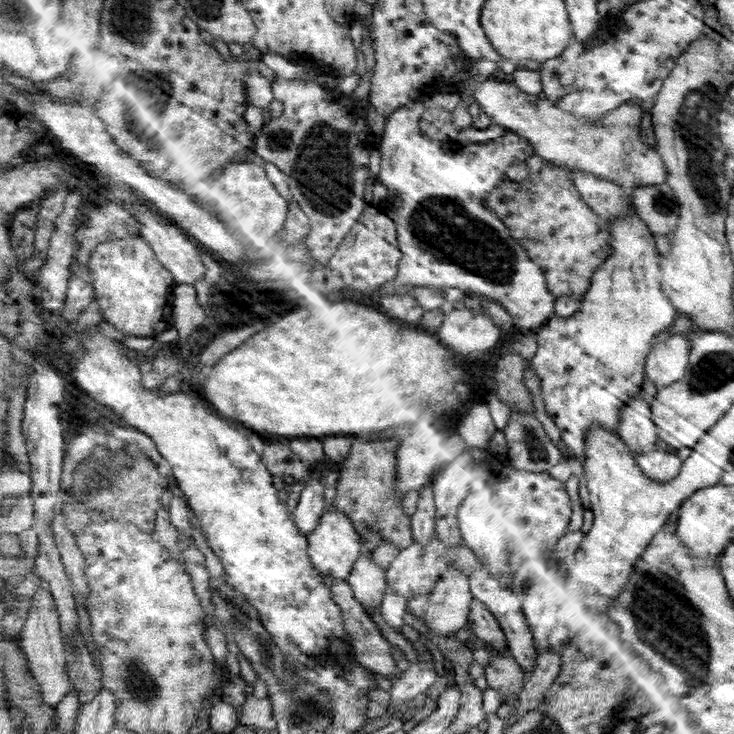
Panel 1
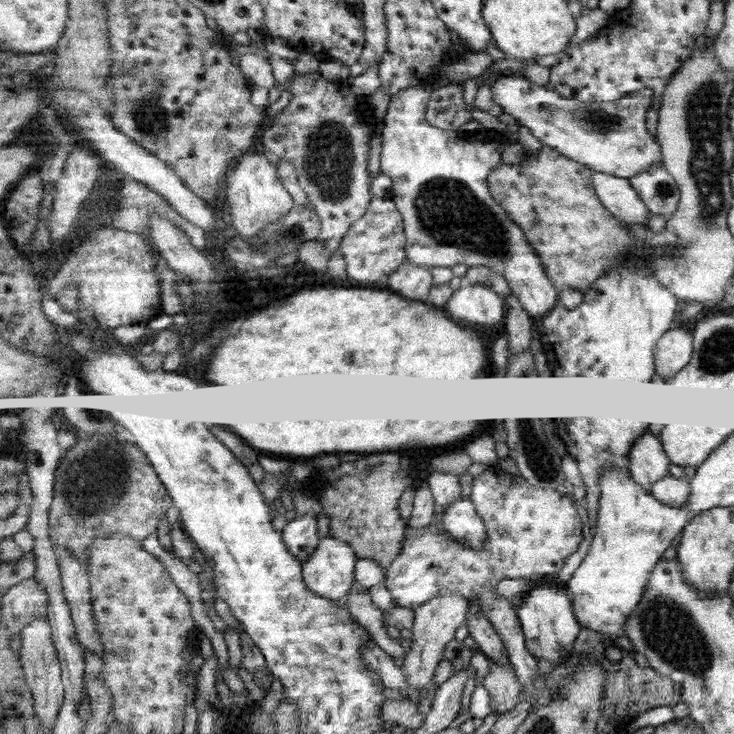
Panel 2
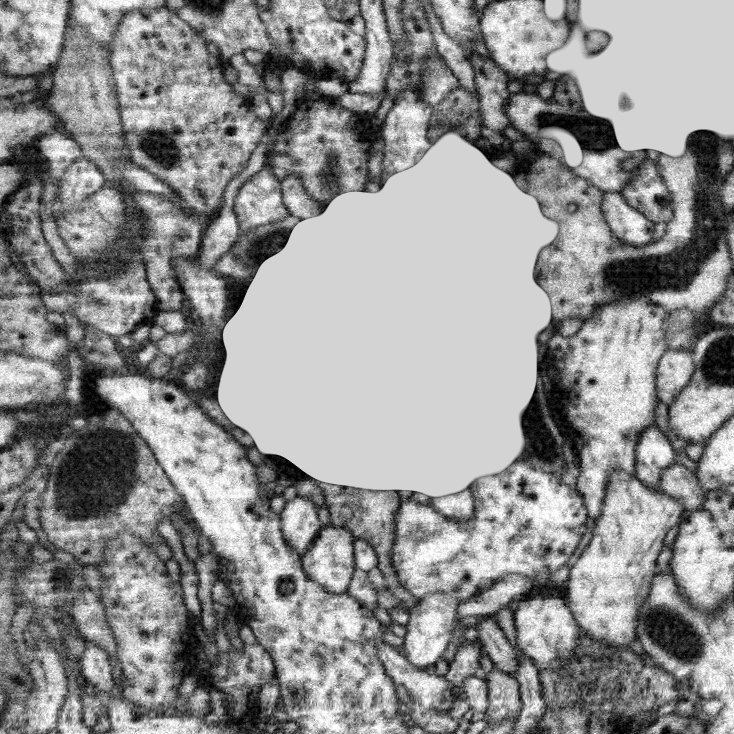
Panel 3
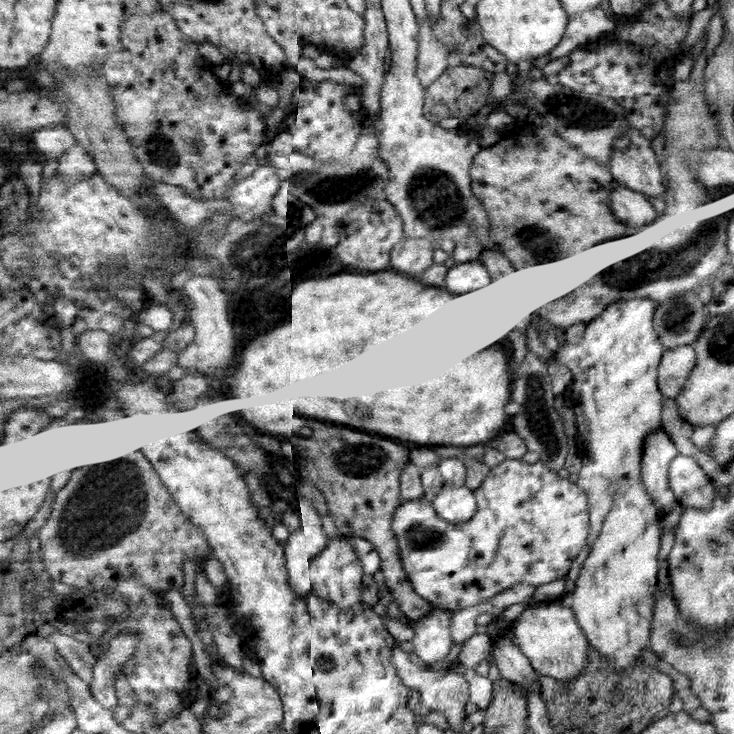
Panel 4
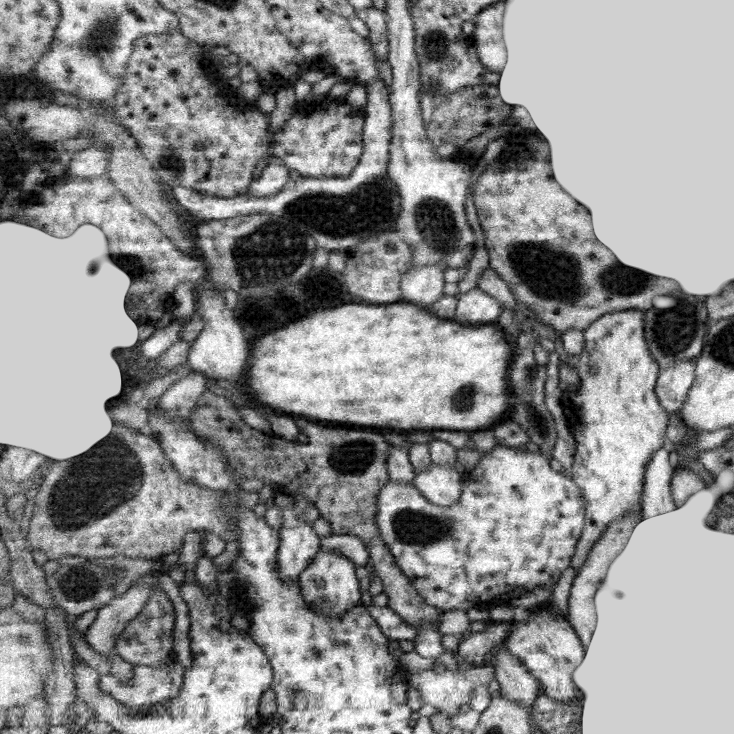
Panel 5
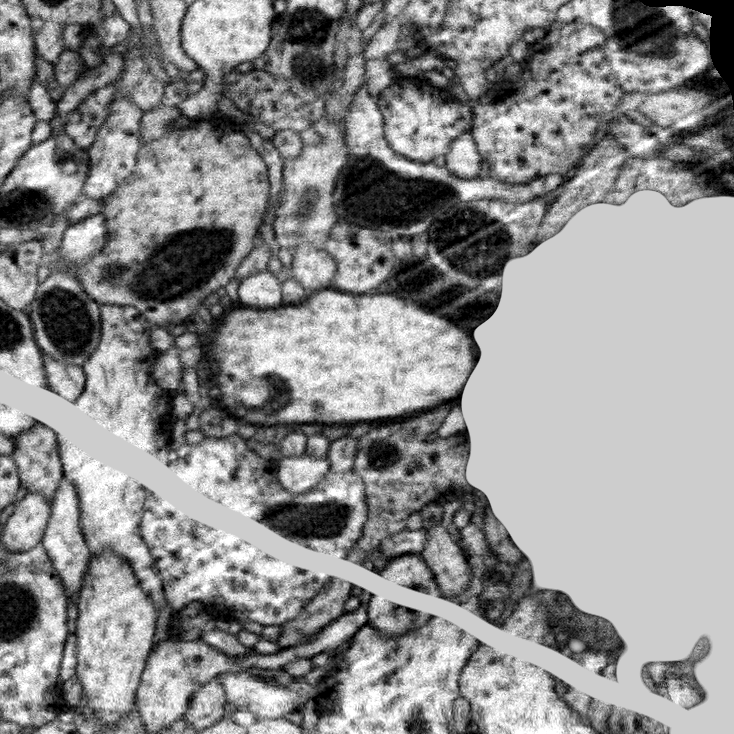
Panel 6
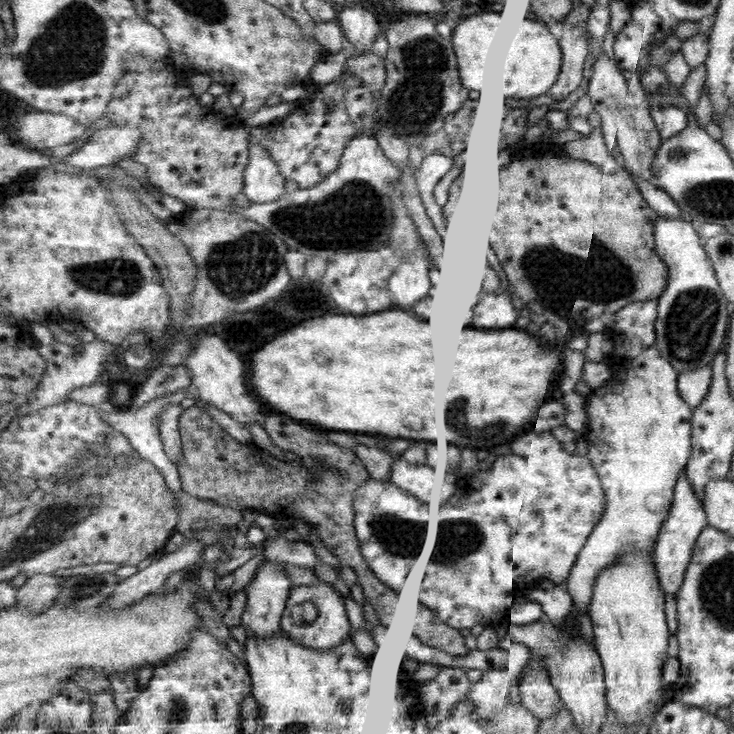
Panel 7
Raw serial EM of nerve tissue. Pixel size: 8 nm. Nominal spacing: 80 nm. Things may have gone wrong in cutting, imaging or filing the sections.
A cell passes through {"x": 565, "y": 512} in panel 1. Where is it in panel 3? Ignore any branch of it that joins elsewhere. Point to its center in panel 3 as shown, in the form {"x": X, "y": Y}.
{"x": 526, "y": 522}

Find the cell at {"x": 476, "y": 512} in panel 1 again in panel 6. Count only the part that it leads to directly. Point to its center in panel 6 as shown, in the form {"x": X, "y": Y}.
{"x": 295, "y": 475}

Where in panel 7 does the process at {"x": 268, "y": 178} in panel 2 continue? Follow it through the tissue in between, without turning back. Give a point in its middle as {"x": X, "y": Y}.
{"x": 264, "y": 181}

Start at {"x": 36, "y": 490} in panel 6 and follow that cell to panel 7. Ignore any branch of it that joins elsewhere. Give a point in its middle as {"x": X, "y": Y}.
{"x": 717, "y": 424}

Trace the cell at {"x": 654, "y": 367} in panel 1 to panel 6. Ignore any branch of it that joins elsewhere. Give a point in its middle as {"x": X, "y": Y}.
{"x": 65, "y": 382}

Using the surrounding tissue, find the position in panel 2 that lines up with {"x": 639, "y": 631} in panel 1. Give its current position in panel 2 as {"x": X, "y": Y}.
{"x": 645, "y": 640}

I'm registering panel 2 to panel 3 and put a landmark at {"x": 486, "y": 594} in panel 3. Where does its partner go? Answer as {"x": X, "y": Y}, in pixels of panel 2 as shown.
{"x": 486, "y": 602}

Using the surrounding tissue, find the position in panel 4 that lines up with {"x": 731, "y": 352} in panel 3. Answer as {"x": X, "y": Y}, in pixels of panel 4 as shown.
{"x": 732, "y": 342}

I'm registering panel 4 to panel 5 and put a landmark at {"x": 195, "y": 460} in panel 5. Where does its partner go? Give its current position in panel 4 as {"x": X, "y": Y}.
{"x": 198, "y": 482}

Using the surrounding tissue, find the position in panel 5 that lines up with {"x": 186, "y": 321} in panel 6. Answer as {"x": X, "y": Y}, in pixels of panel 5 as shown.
{"x": 552, "y": 330}

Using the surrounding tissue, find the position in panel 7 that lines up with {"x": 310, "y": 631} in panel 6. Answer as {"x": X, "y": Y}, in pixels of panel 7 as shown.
{"x": 424, "y": 634}

